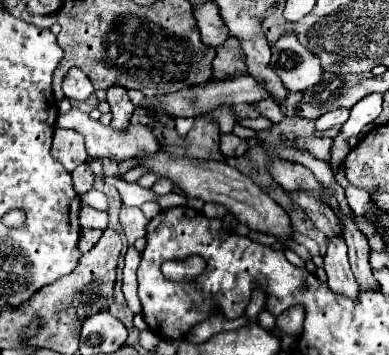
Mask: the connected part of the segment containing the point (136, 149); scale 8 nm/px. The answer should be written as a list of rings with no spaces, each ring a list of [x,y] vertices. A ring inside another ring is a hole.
[[[69,110],[65,116],[57,118],[57,126],[73,128],[73,130],[81,132],[85,136],[85,146],[87,146],[87,152],[91,158],[107,156],[107,158],[121,162],[121,160],[131,160],[141,154],[155,154],[159,150],[159,142],[157,142],[153,128],[143,126],[143,124],[129,124],[125,130],[101,130],[101,122],[91,120],[87,114],[83,114],[79,110]],[[61,120],[63,120],[63,124],[61,124]]]

